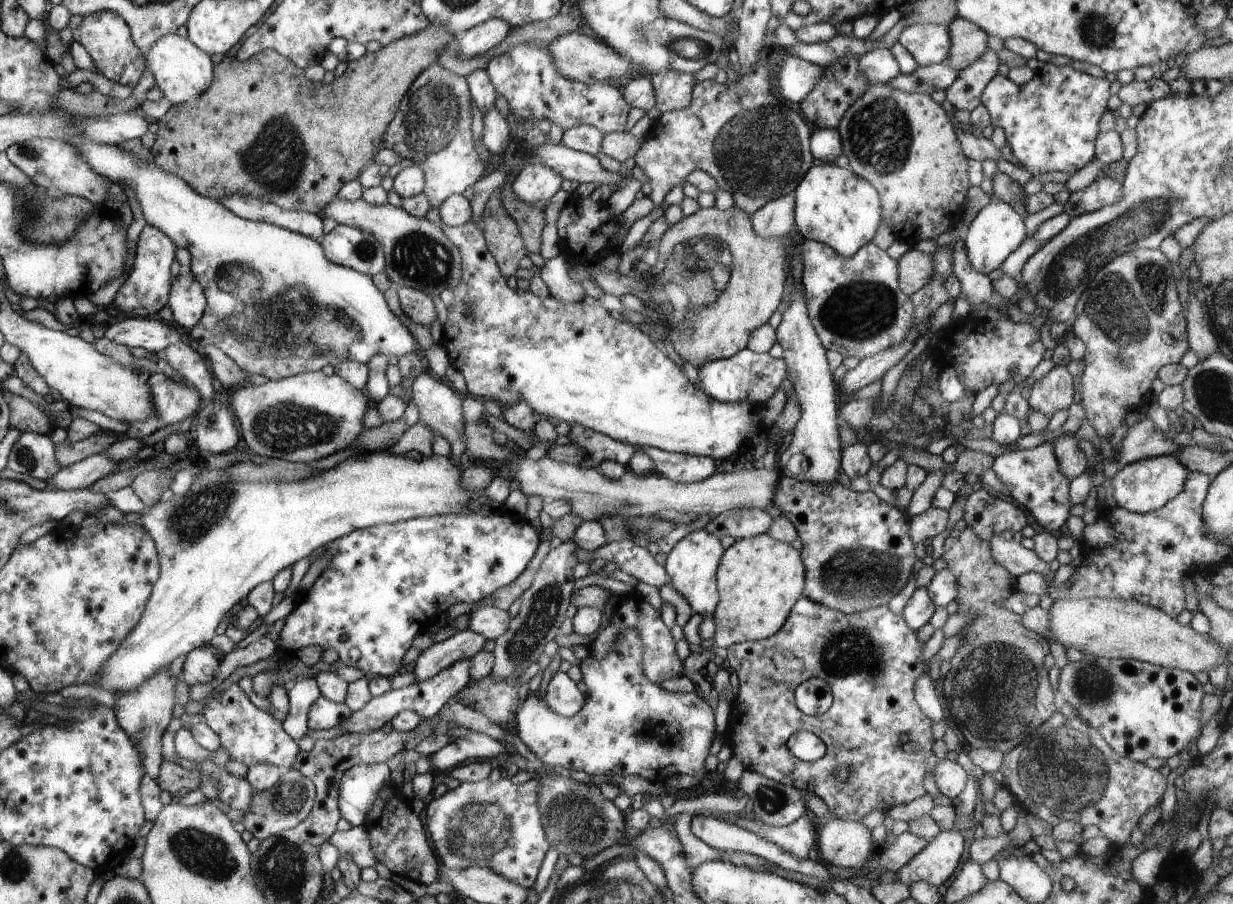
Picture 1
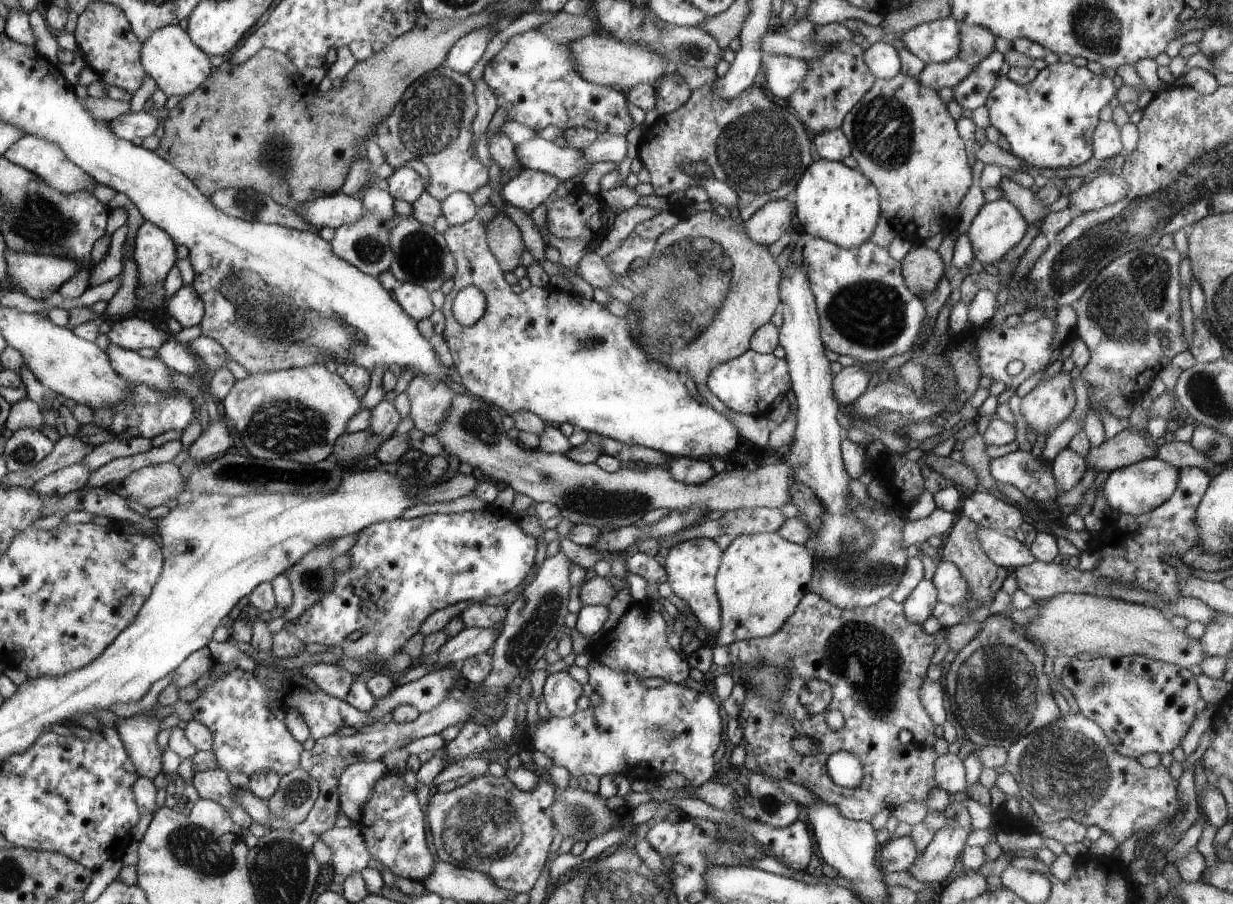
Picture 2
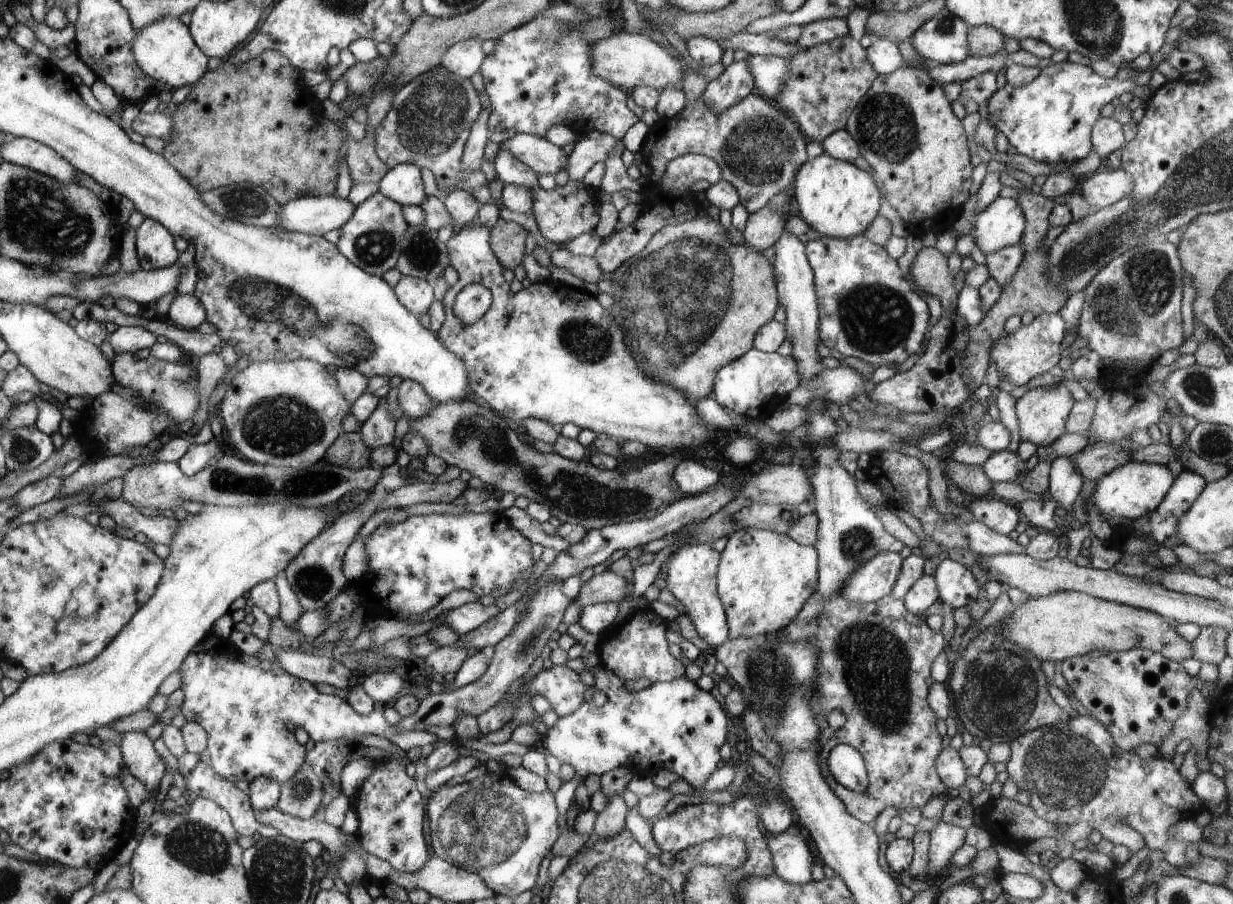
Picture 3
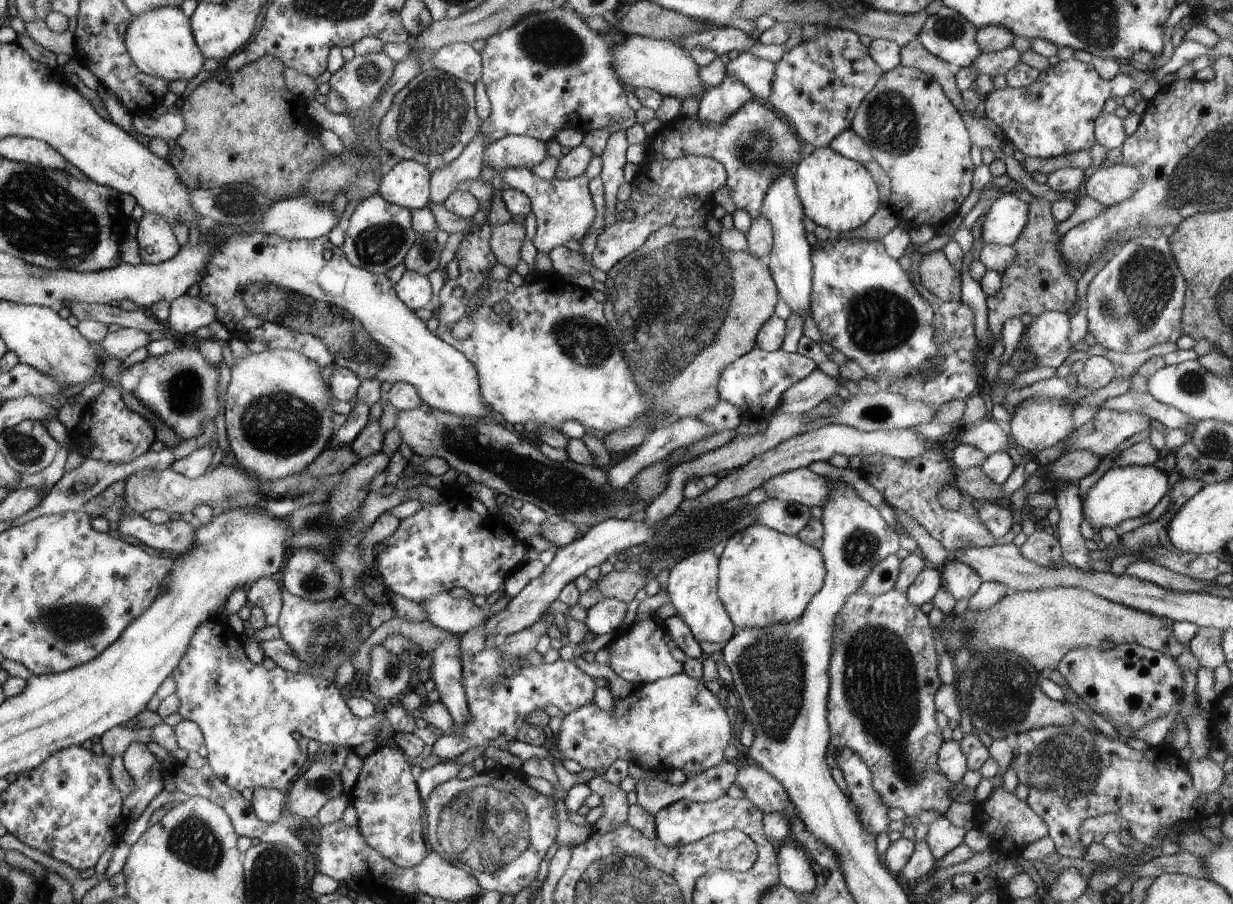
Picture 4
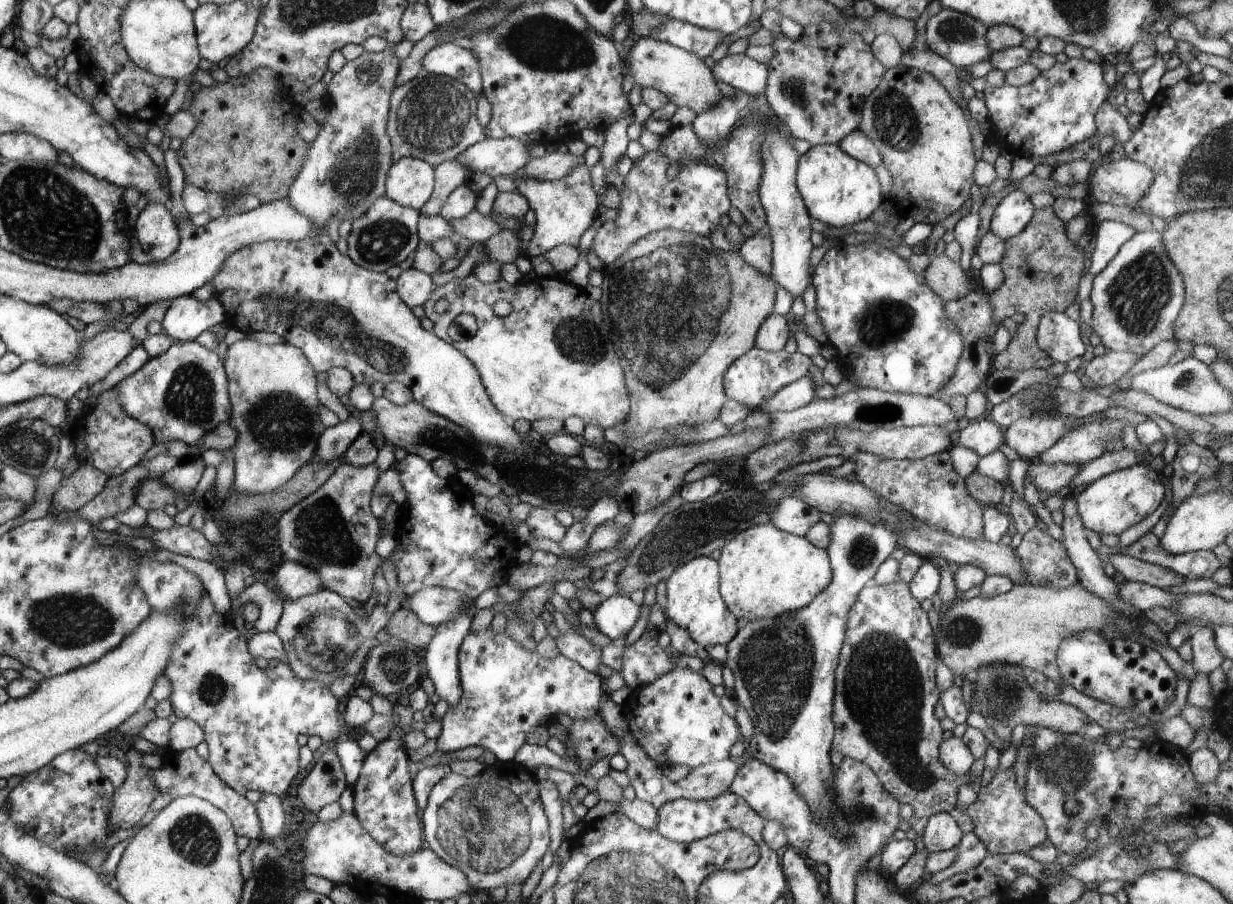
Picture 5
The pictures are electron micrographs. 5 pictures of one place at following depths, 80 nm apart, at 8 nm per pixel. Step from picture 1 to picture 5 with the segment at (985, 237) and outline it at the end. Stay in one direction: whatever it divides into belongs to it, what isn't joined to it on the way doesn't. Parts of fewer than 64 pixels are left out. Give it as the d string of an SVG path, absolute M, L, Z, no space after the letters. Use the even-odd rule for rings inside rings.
M1014 190L994 208L989 230L1003 241L1016 236L1030 222L1035 207L1024 191Z

